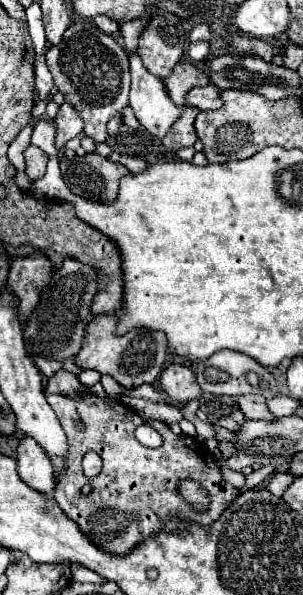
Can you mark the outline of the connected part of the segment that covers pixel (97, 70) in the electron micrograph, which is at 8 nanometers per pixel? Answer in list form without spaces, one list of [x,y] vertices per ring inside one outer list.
[[[91,18],[75,20],[63,34],[61,44],[45,52],[47,66],[57,90],[73,104],[85,122],[85,136],[105,142],[107,122],[129,106],[129,58],[125,48],[111,34],[101,32]]]

